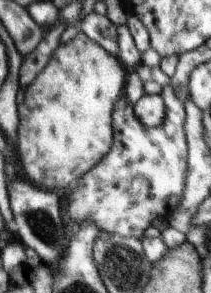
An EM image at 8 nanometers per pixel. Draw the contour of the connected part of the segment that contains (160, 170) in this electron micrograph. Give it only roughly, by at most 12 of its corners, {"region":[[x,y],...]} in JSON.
{"region":[[125,95],[109,152],[67,192],[69,216],[143,238],[182,203],[186,110],[146,127]]}

